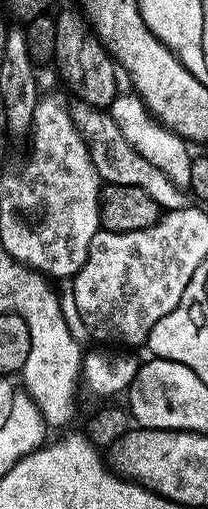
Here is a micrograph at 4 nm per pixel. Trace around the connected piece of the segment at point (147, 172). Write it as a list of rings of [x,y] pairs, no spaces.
[[[82,103],[76,104],[76,106],[71,109],[71,118],[77,131],[85,139],[100,178],[107,185],[141,187],[141,191],[145,191],[145,195],[149,195],[149,199],[153,199],[163,211],[188,208],[188,190],[177,187],[177,183],[173,183],[173,179],[169,179],[169,175],[165,175],[165,171],[157,171],[157,167],[153,167],[153,163],[149,163],[149,159],[145,159],[145,155],[137,152],[133,143],[129,143],[129,139],[125,139],[125,135],[121,135],[121,127],[117,127],[117,123],[113,123],[110,112]]]

